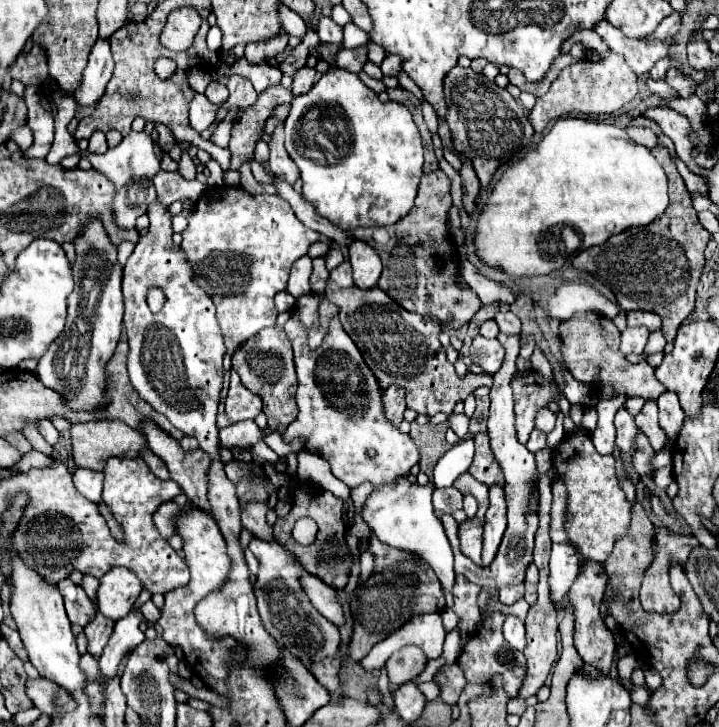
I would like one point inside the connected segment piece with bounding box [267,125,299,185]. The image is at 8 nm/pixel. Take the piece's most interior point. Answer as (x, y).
(280, 164)

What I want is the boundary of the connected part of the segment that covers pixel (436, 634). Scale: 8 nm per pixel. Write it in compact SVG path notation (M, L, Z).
M439 613L413 615L407 623L403 623L403 627L399 627L399 631L393 631L393 635L387 635L387 639L379 641L361 661L361 665L365 669L381 669L389 655L405 645L415 645L423 649L429 659L437 659L443 653L445 635L447 633L441 625Z

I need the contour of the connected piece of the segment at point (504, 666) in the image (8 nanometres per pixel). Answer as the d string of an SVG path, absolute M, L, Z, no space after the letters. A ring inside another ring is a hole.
M495 613L491 617L487 617L481 627L477 629L475 637L471 637L471 641L467 643L467 649L465 653L457 659L457 663L461 665L465 677L469 683L483 683L483 685L491 685L493 681L493 675L499 673L501 679L503 679L503 689L509 697L515 697L521 683L523 683L523 677L525 677L525 657L521 651L515 651L509 647L509 643L503 639L503 633L501 633L501 627L503 627L503 621L505 621L505 615L501 613ZM479 661L485 661L483 663L483 669L479 669Z

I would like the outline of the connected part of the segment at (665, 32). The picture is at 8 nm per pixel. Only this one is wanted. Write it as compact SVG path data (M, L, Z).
M673 11L669 17L665 17L661 21L661 25L657 27L657 31L653 35L647 35L645 41L653 41L653 39L667 39L667 37L673 37L681 27L681 13Z

